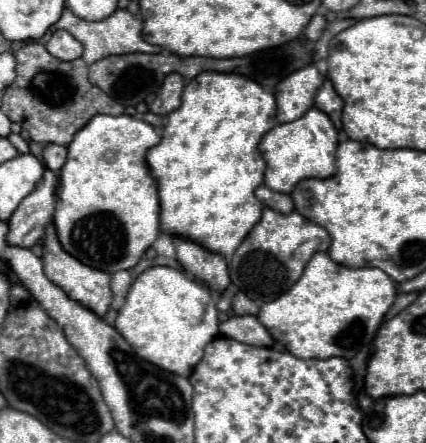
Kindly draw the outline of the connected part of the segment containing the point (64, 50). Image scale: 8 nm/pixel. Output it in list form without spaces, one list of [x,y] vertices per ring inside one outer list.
[[[62,29],[52,33],[50,41],[46,43],[46,49],[60,61],[74,61],[82,57],[82,51],[84,51],[82,43],[76,41],[68,31],[62,31]]]

